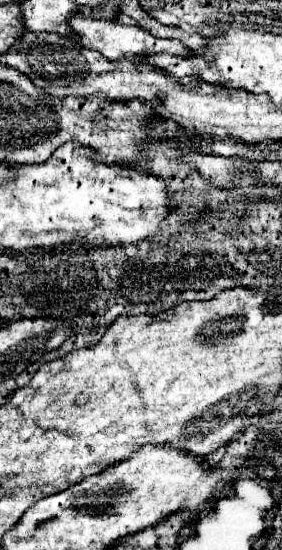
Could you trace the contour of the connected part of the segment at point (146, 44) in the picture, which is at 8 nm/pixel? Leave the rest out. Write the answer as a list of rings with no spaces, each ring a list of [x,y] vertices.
[[[73,18],[71,22],[71,28],[75,34],[81,36],[81,44],[89,50],[97,50],[99,54],[103,54],[107,60],[123,60],[123,58],[129,58],[129,56],[145,56],[145,54],[161,54],[161,52],[167,52],[167,54],[173,54],[173,56],[185,56],[189,54],[189,48],[181,44],[181,40],[163,40],[163,38],[157,38],[153,36],[149,30],[143,30],[141,26],[125,26],[125,24],[119,24],[119,22],[107,22],[107,20],[89,20],[89,18]]]

